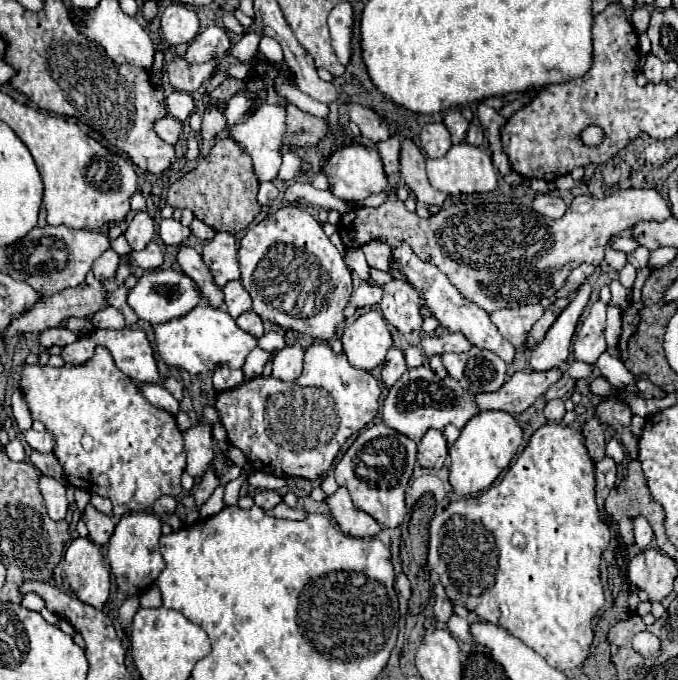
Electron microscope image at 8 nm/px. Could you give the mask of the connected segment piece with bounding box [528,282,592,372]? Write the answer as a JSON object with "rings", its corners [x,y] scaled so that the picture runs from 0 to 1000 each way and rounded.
{"rings":[[[861,415],[855,421],[855,426],[850,429],[850,435],[844,438],[844,444],[838,447],[835,456],[829,456],[829,462],[823,465],[823,471],[814,476],[814,482],[808,485],[805,497],[791,506],[791,512],[782,521],[782,544],[785,547],[805,547],[814,541],[823,541],[826,535],[835,532],[838,521],[841,521],[841,506],[844,506],[844,491],[850,485],[853,468],[870,438],[870,426],[873,421],[867,415]]]}

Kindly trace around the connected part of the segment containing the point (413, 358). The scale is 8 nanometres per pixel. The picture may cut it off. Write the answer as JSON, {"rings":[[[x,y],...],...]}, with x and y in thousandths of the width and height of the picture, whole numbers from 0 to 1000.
{"rings":[[[602,509],[602,512],[596,515],[596,524],[599,524],[599,535],[602,535],[602,541],[622,538],[622,532],[625,532],[622,515],[619,515],[617,509]]]}

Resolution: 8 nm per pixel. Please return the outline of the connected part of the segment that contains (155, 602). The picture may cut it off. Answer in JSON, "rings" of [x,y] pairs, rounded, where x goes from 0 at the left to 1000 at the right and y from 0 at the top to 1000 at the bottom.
{"rings":[[[230,859],[206,874],[206,891],[212,891],[212,894],[230,894],[236,888],[239,888],[239,876],[236,876],[236,865]]]}

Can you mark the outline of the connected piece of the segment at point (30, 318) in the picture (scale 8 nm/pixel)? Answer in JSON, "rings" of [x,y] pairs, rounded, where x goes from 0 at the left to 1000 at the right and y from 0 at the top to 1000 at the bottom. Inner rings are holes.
{"rings":[[[133,400],[127,406],[127,412],[124,412],[124,424],[118,418],[115,424],[100,424],[100,426],[83,432],[83,435],[68,438],[65,444],[50,447],[47,456],[41,456],[32,465],[27,465],[24,471],[18,471],[18,476],[9,482],[9,494],[15,497],[24,488],[53,488],[53,485],[59,488],[59,485],[83,482],[103,465],[133,465],[133,462],[142,462],[145,456],[153,456],[153,453],[162,453],[162,450],[177,456],[186,465],[186,476],[189,479],[198,479],[204,474],[204,465],[201,465],[201,459],[195,459],[195,453],[189,453],[189,444],[186,444],[189,429],[192,429],[192,424],[186,424],[186,421],[177,421],[168,429],[153,429],[153,418],[147,412],[142,412],[142,406]]]}

